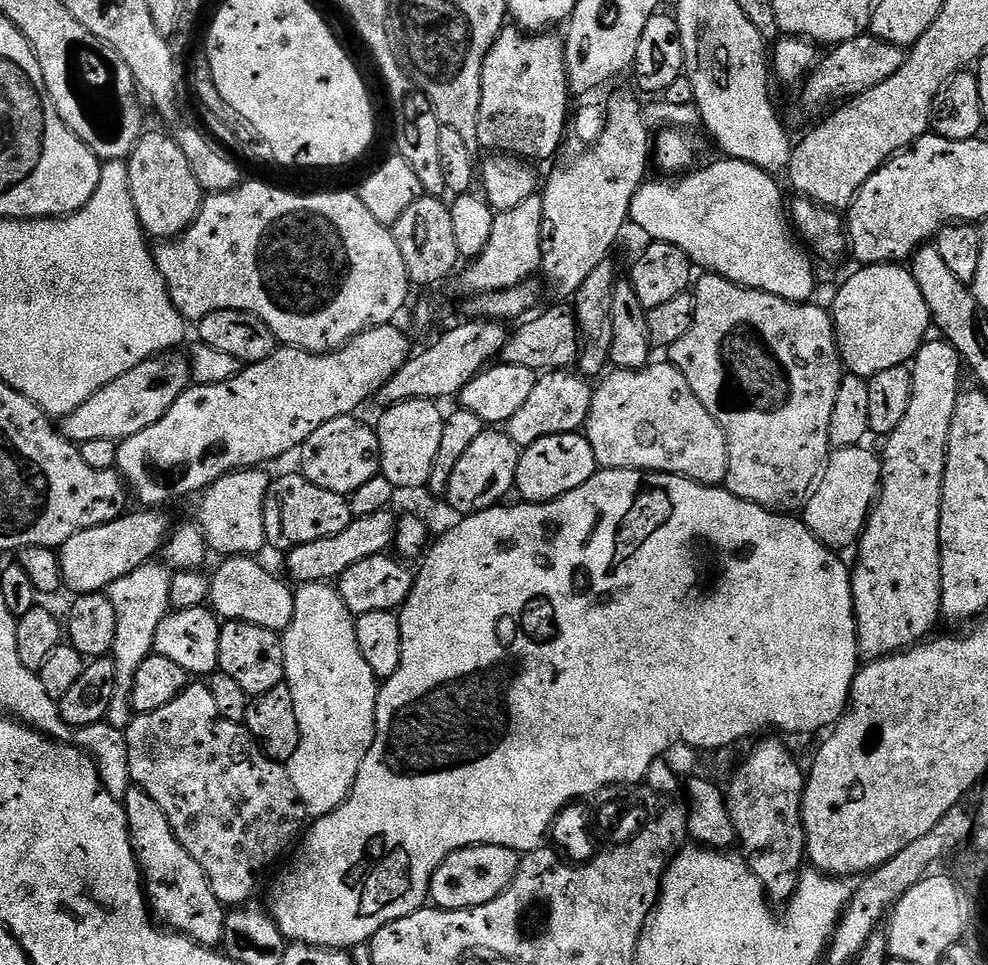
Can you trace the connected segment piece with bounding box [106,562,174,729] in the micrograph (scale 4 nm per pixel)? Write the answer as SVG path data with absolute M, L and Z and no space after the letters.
M149 562L138 570L118 578L106 589L110 602L114 602L114 614L118 614L118 634L114 634L114 646L110 657L116 664L116 692L110 702L106 723L115 728L127 729L134 715L132 687L138 674L138 666L154 652L154 634L172 608L170 586L174 575L167 563Z

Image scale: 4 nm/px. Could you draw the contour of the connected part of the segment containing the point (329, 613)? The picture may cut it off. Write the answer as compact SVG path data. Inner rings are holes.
M331 583L301 584L295 589L294 618L282 633L284 645L284 678L294 698L294 714L298 714L300 741L294 758L286 761L290 782L298 790L309 817L330 814L352 794L362 758L376 737L376 694L378 678L358 650L356 621L352 611L342 602L339 591Z

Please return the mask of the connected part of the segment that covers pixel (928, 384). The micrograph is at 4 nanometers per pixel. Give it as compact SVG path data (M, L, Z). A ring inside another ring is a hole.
M935 338L936 340L929 339L927 342L921 344L919 352L916 353L914 359L910 364L910 371L912 373L912 393L910 394L910 406L906 406L906 418L902 418L902 423L898 425L898 430L894 430L886 437L886 443L888 444L882 451L882 463L884 466L884 479L880 481L880 495L877 496L875 504L872 506L872 511L868 513L868 521L864 524L864 533L860 535L858 541L858 547L856 552L856 568L851 569L852 573L852 593L854 594L854 606L856 607L856 633L858 634L858 646L860 647L860 655L865 661L871 662L873 660L880 660L883 656L894 656L898 652L905 651L923 641L925 637L929 635L928 631L936 624L936 619L941 619L942 613L940 611L940 595L942 594L942 566L940 565L940 519L942 518L942 482L944 481L944 471L946 470L946 458L948 457L948 439L950 438L950 426L952 425L952 419L954 418L954 406L958 402L962 391L962 385L960 385L960 368L962 372L962 361L956 348L953 344L948 343L943 338Z

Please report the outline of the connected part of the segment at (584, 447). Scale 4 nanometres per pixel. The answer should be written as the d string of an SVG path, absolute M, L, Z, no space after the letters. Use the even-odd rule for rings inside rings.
M580 432L550 434L546 438L538 438L538 442L521 451L516 471L515 491L520 492L521 501L530 504L548 504L552 500L570 494L570 490L578 490L578 486L582 486L582 482L590 479L597 470L594 450L587 435Z

